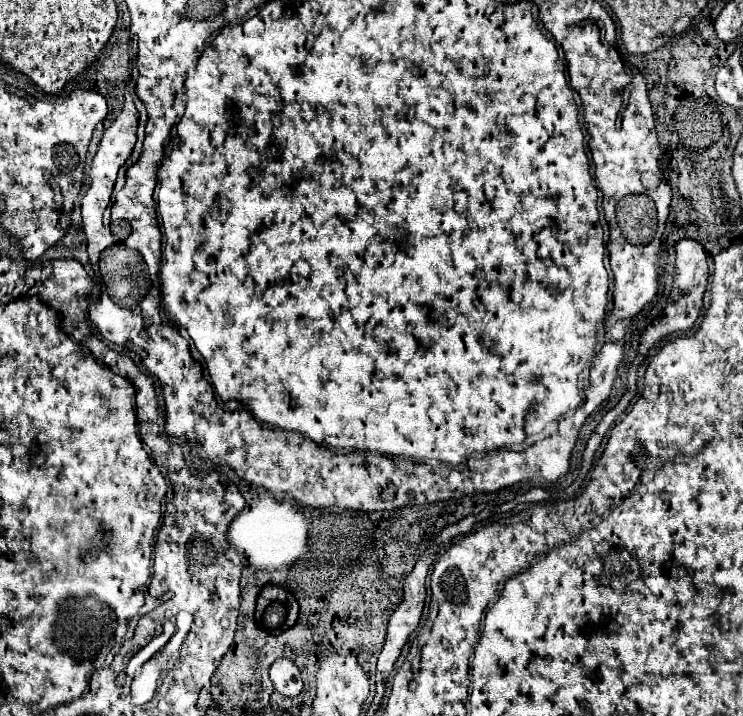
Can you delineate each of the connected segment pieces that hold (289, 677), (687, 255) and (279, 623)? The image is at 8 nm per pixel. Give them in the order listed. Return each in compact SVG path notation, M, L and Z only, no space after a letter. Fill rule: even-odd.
M278 658L270 668L270 680L274 682L274 688L284 696L298 696L302 692L302 674L298 666L288 658Z
M684 238L676 244L676 274L674 274L674 288L670 292L668 306L664 310L664 316L658 320L656 328L660 330L660 336L668 336L678 330L688 330L696 324L702 312L704 304L704 292L708 284L708 254L704 252L702 244L690 238Z
M268 584L262 588L256 602L256 624L268 632L282 632L296 624L298 602L288 590Z

